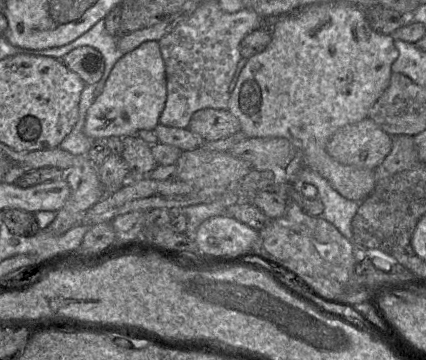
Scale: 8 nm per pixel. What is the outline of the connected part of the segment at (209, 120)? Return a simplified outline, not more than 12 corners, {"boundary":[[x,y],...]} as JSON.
{"boundary":[[228,109],[196,111],[188,128],[203,141],[241,130]]}

